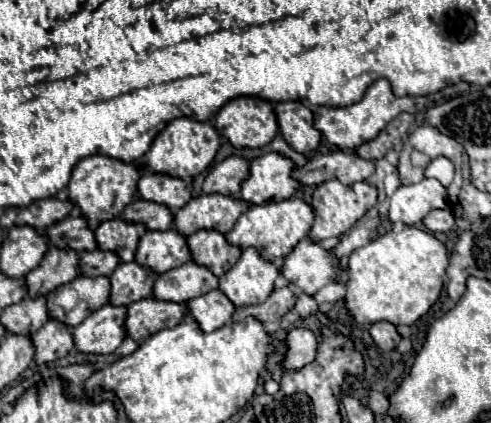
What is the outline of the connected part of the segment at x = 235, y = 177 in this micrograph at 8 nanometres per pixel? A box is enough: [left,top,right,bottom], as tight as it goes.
[203,157,249,197]

